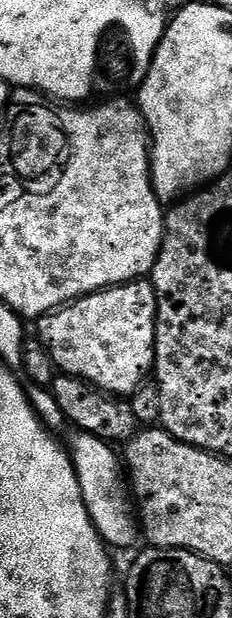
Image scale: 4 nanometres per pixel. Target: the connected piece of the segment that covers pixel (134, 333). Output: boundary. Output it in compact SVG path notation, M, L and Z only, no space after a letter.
M147 278L83 295L50 315L40 316L38 326L40 342L46 345L50 357L63 374L76 375L109 395L131 397L153 374L156 366L156 294Z

